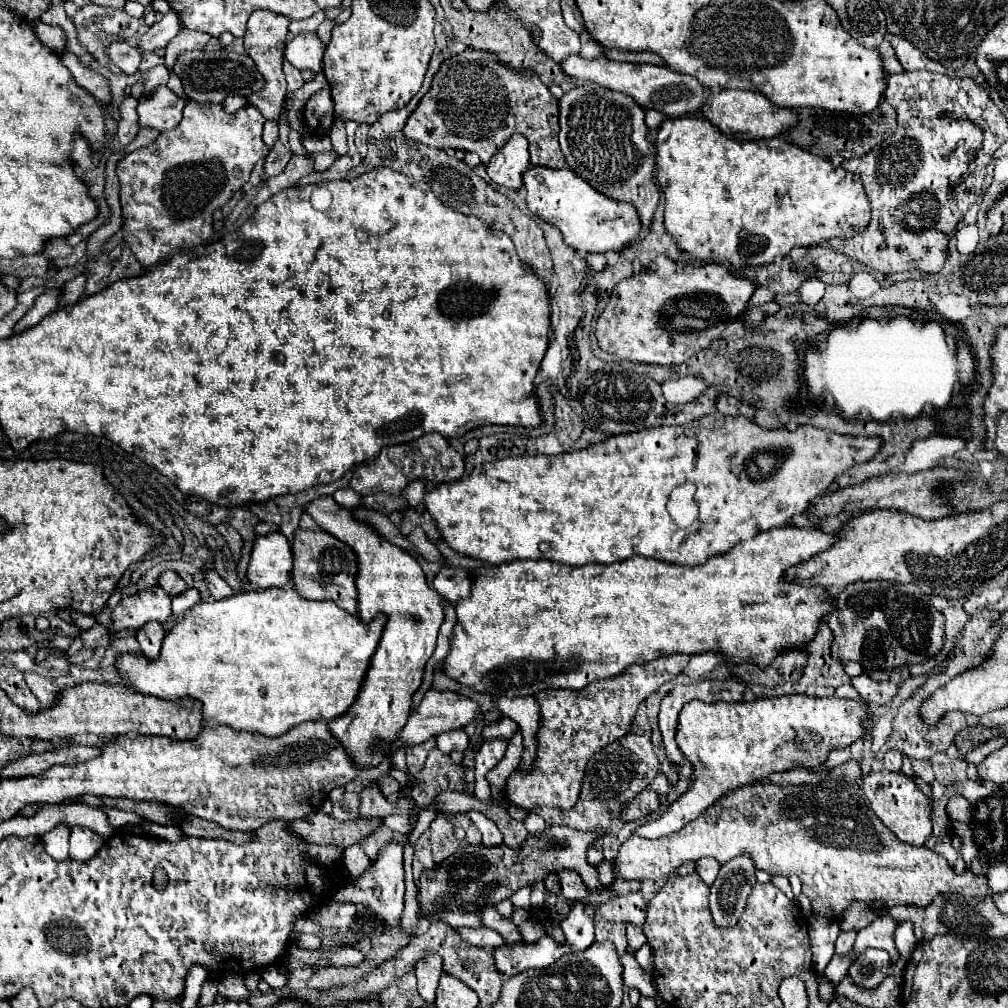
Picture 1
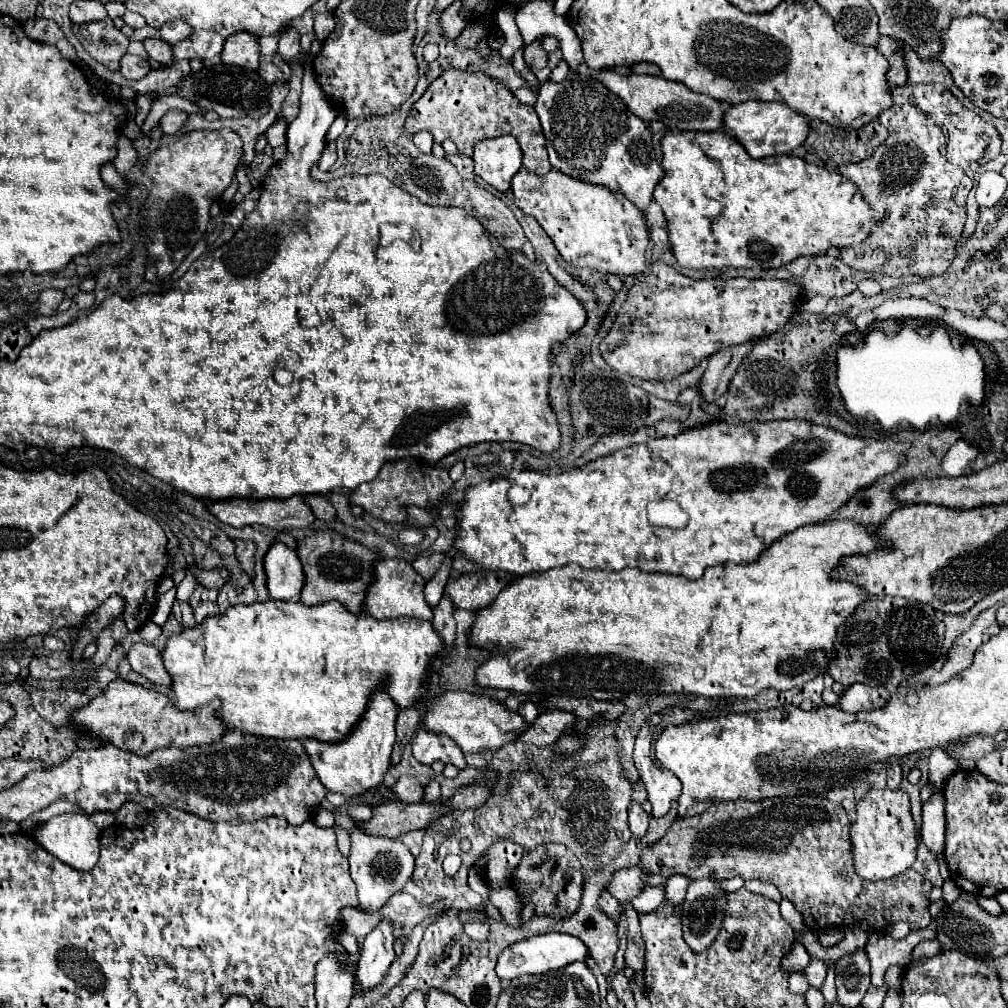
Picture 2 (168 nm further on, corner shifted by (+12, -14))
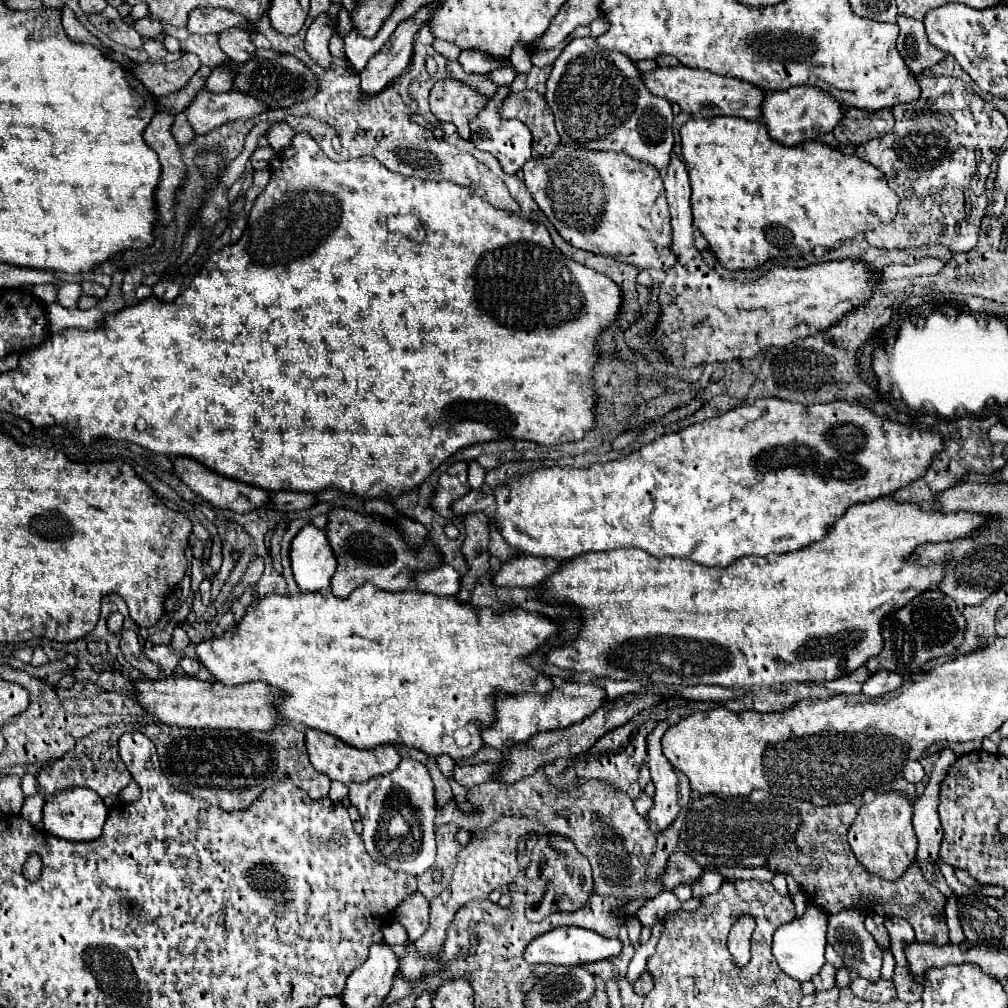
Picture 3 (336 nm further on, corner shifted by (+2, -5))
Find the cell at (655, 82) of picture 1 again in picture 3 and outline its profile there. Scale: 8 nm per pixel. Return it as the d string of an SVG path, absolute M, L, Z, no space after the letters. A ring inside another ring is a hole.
M687 66L677 68L657 68L653 72L641 74L643 84L651 90L651 94L659 98L667 98L671 104L679 104L683 112L689 112L693 118L715 118L715 116L737 116L745 120L761 118L761 100L765 96L763 90L753 84L739 82L729 76L719 76L707 70L693 70Z

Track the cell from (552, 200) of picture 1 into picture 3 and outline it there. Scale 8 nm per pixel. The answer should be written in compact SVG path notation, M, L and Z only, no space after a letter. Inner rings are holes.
M559 146L549 158L533 156L527 160L523 166L523 180L537 206L571 246L617 258L619 262L633 264L641 270L669 270L675 264L675 254L671 252L671 216L665 202L663 180L653 166L617 152L591 152L585 148Z

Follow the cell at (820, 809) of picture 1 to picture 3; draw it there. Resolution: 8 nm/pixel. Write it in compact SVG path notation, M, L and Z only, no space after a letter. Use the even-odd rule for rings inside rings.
M761 790L737 798L701 796L689 806L687 818L679 834L679 850L691 854L691 858L695 858L695 862L699 862L707 872L715 870L715 866L747 866L747 868L767 866L775 874L783 876L791 874L793 880L805 888L809 900L815 906L827 910L827 914L837 914L849 908L849 910L859 910L865 916L869 914L901 916L913 926L915 938L919 942L947 944L947 924L935 920L935 912L941 912L945 908L945 896L925 880L917 862L913 862L895 882L881 880L873 876L869 870L865 870L853 856L851 846L847 842L847 832L855 820L855 814L857 808L851 802L833 806L815 806L807 800L791 796L789 798L775 796L771 792L761 792Z

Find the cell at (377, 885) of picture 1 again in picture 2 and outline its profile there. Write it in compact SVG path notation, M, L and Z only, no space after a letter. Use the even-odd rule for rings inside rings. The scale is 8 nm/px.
M381 923L381 927L375 927L361 943L361 955L355 969L355 991L365 993L375 989L387 975L393 959L393 933L389 931L389 923Z

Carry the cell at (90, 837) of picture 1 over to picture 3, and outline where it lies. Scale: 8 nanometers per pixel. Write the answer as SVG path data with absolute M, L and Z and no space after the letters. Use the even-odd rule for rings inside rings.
M77 788L77 790L65 790L59 792L57 796L49 798L43 808L43 828L63 840L71 842L95 842L103 836L103 824L107 818L107 808L99 794L87 790L87 788Z

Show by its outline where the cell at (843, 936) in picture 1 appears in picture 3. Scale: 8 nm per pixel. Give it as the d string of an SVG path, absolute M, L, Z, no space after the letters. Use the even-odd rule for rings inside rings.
M825 964L823 970L811 980L817 988L817 992L823 992L823 990L831 990L835 988L835 968L831 964Z

